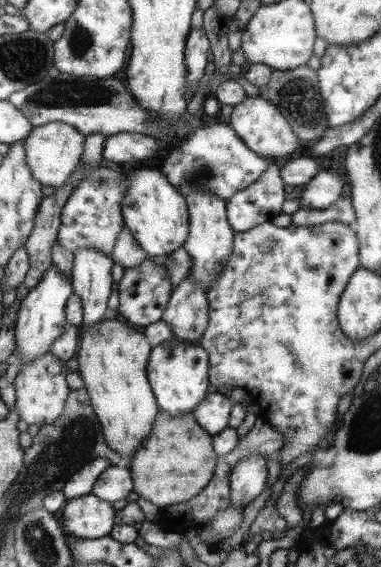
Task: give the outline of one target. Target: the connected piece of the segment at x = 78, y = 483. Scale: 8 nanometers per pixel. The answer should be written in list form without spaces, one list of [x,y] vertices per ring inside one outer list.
[[[96,458],[86,464],[78,473],[75,473],[62,488],[68,500],[79,498],[92,493],[97,479],[108,470],[111,462],[107,458]]]

